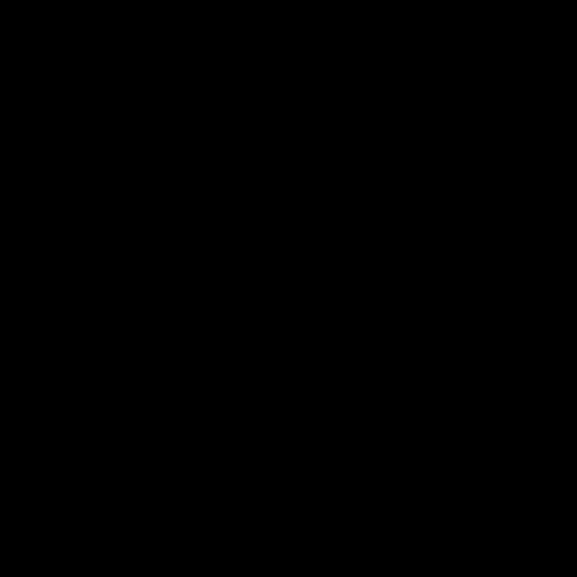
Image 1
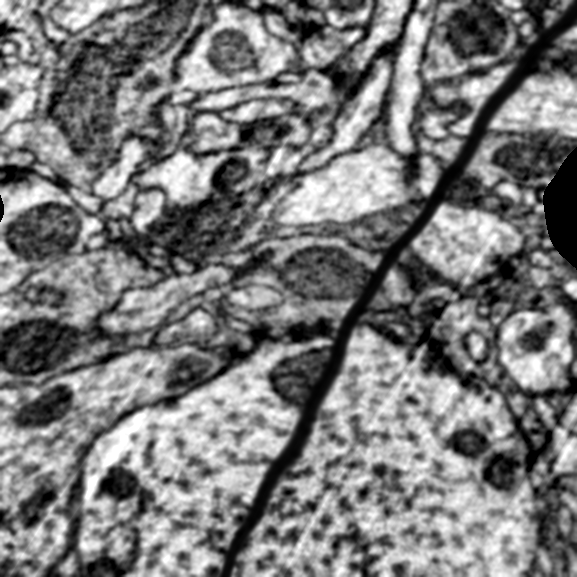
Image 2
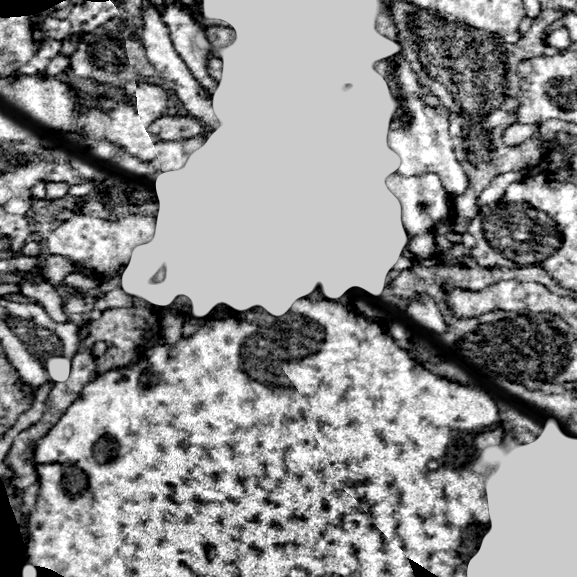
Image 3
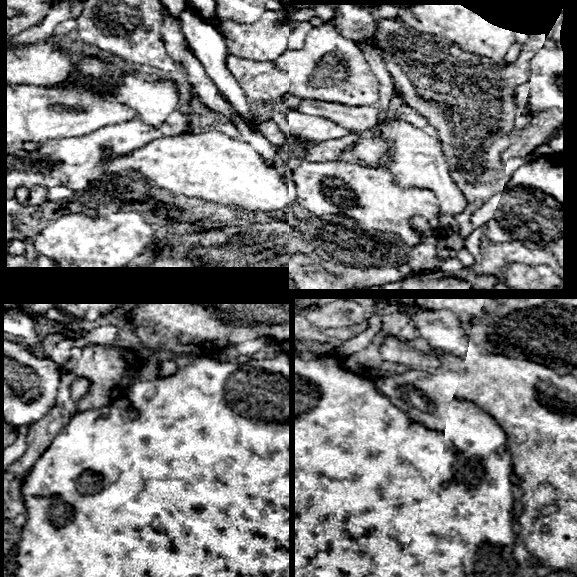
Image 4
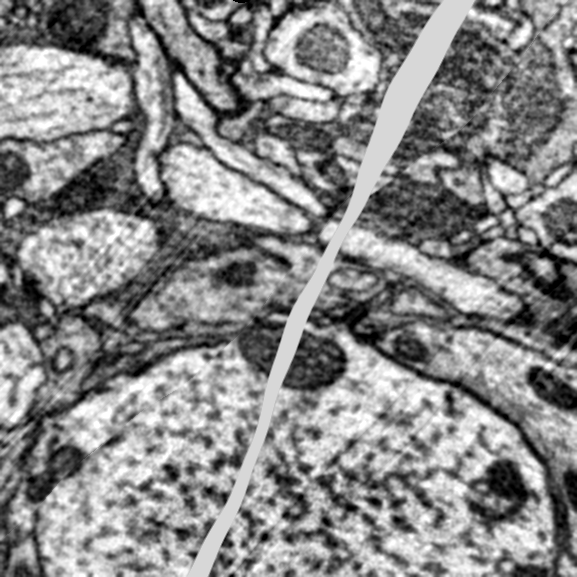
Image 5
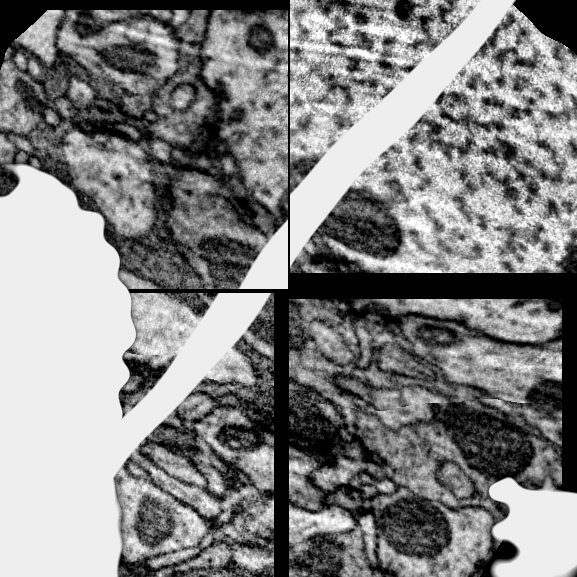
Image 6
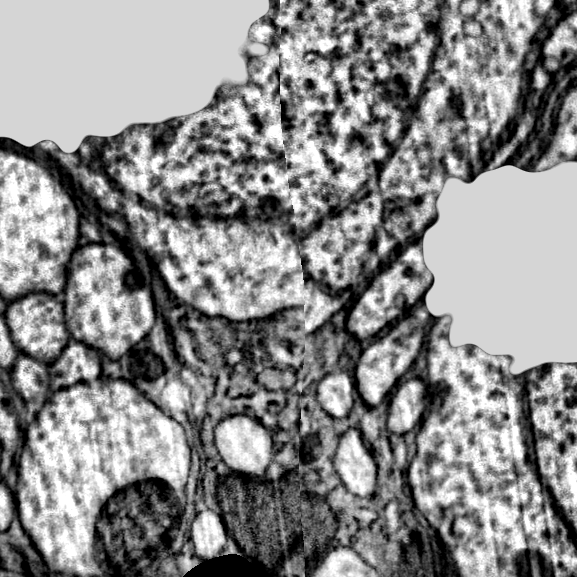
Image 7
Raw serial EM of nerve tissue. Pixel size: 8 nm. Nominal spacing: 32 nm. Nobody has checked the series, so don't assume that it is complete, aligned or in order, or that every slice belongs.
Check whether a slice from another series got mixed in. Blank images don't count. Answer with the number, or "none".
7

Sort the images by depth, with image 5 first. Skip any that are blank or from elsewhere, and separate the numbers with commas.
5, 2, 6, 4, 3

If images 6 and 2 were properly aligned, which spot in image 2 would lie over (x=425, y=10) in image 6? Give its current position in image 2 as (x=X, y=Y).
(x=344, y=555)

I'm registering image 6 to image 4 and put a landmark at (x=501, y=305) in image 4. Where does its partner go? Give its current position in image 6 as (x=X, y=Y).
(x=433, y=428)

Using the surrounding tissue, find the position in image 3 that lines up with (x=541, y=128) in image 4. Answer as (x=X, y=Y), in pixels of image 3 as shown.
(x=536, y=141)

